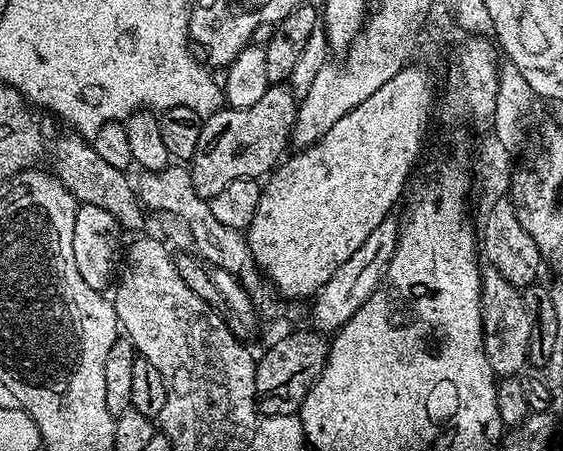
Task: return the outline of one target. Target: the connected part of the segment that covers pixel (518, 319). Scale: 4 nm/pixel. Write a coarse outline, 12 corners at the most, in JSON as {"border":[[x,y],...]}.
{"border":[[480,274],[486,358],[498,378],[529,367],[524,293]]}

